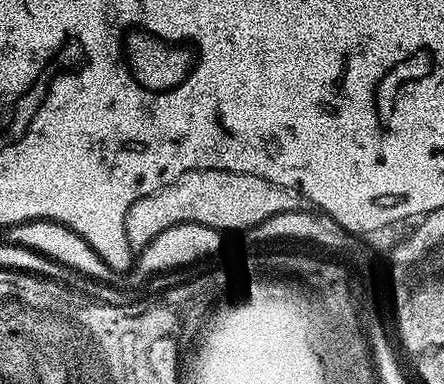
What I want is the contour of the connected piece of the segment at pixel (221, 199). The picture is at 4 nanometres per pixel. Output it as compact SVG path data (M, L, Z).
M185 169L169 174L162 178L161 184L151 191L143 191L142 195L135 196L127 207L120 213L122 239L130 240L130 255L139 257L145 246L150 243L159 232L167 228L175 228L177 224L204 224L208 228L243 228L249 230L256 224L266 222L272 215L279 212L291 212L305 207L306 201L296 188L281 188L280 185L270 182L270 178L262 178L259 174L242 174L230 170L193 170Z

